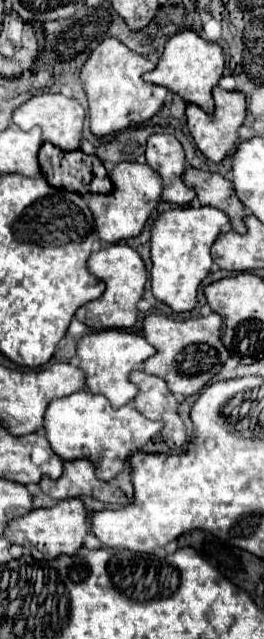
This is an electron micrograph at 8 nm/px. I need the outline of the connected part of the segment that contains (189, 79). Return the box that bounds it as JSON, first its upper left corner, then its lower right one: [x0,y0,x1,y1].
[142,29,224,111]

